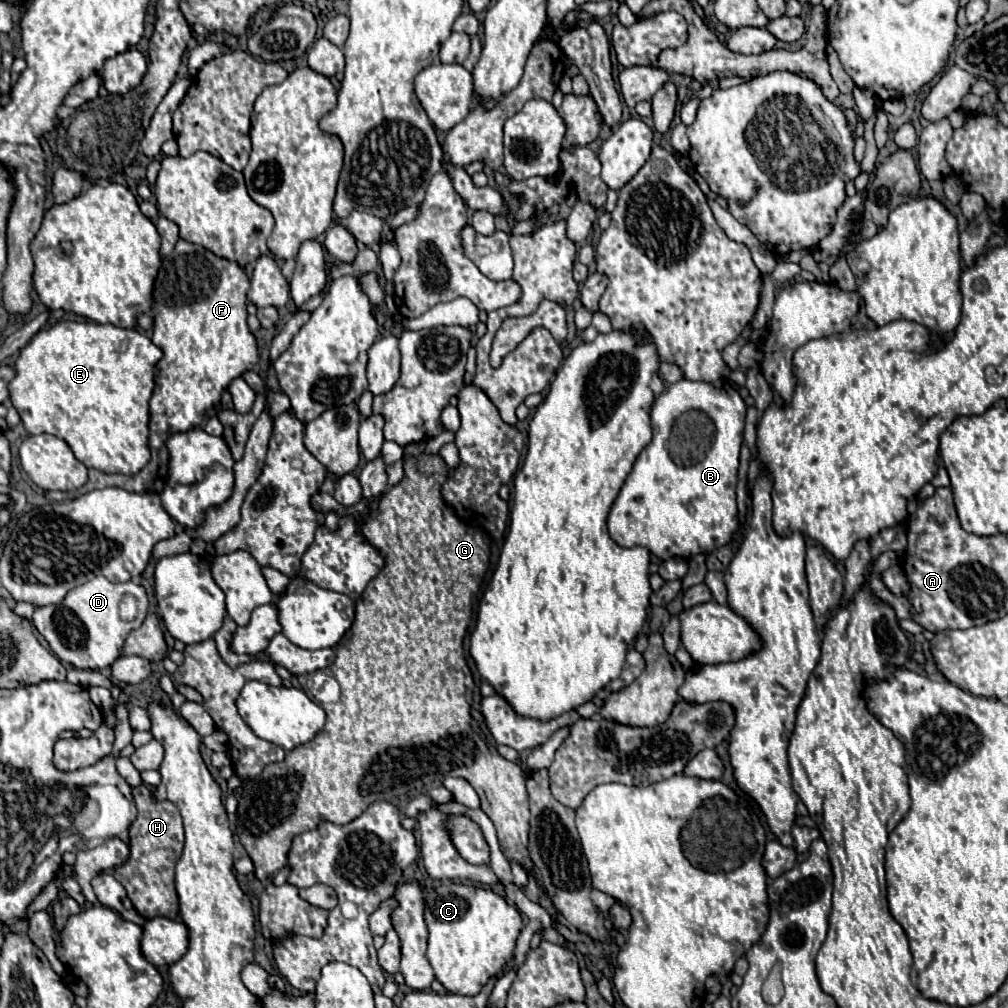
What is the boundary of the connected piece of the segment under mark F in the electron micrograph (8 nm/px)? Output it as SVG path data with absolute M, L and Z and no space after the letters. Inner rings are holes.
M178 240L170 256L162 258L162 268L154 286L154 336L152 342L164 352L156 364L156 388L150 400L150 450L152 460L136 476L102 474L90 470L88 492L116 486L128 492L162 492L168 476L166 440L176 432L188 432L202 422L206 410L220 406L222 392L232 380L258 364L258 344L248 328L246 294L250 278L246 270L226 258L214 256L204 246Z

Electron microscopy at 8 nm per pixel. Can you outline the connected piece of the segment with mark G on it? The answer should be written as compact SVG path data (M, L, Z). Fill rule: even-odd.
M422 454L416 458L410 458L404 462L404 478L398 486L392 486L382 498L378 508L362 522L360 530L362 534L368 538L368 542L372 546L376 546L380 550L380 554L384 556L386 564L380 570L380 574L376 578L372 578L366 586L366 592L362 594L362 598L356 602L356 616L354 616L354 624L352 628L346 632L346 636L340 640L340 644L336 646L336 662L326 670L330 676L334 676L342 688L342 696L338 702L334 704L322 704L322 708L326 710L326 724L322 728L322 732L318 732L314 736L314 740L310 740L304 746L298 746L294 750L290 750L284 758L284 762L278 764L268 764L264 768L264 772L250 780L248 784L244 784L244 792L242 796L238 796L238 822L236 822L236 836L242 842L244 850L248 852L248 856L252 858L254 866L256 866L256 876L260 880L270 878L272 874L276 874L280 868L284 868L288 864L288 852L290 852L290 844L292 838L296 834L302 834L306 830L312 830L320 820L328 820L328 822L336 822L336 824L348 824L354 818L358 818L370 804L378 802L378 800L386 800L392 802L400 796L406 798L414 798L418 794L422 794L426 790L426 786L430 786L436 780L442 780L446 776L460 776L464 780L468 780L472 784L472 788L476 790L476 794L480 796L480 804L482 810L488 814L488 818L494 822L496 830L498 830L498 840L502 846L502 852L508 860L518 860L524 868L532 868L528 856L526 856L526 842L528 842L528 820L530 820L530 812L528 812L528 794L526 794L526 780L522 776L522 770L518 764L508 762L506 758L502 758L496 750L488 748L488 744L484 742L484 738L472 730L474 718L470 714L470 704L472 704L472 692L474 692L474 680L472 680L472 672L464 660L464 652L462 652L462 640L466 634L466 626L470 622L470 614L472 614L472 598L478 592L486 566L488 566L488 558L490 558L490 536L486 536L480 528L470 528L468 524L464 524L454 510L450 508L450 504L444 502L442 494L440 494L440 484L446 480L448 476L448 466L446 462L438 456L438 454Z

